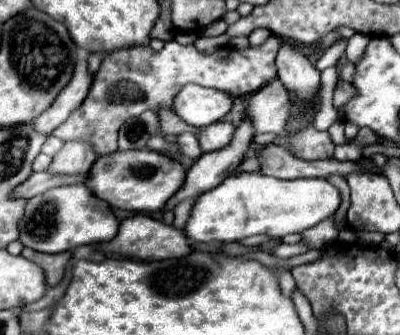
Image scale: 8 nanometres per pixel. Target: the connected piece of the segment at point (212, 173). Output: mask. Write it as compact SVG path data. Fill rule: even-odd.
M245 115L241 119L241 123L235 127L235 135L231 139L231 143L219 151L211 151L211 153L203 153L187 171L187 179L185 185L181 187L181 191L167 203L165 209L173 209L179 201L187 199L187 197L195 197L201 195L205 191L215 189L227 175L229 171L233 171L245 157L245 153L251 147L251 141L255 137L255 129L251 119Z

